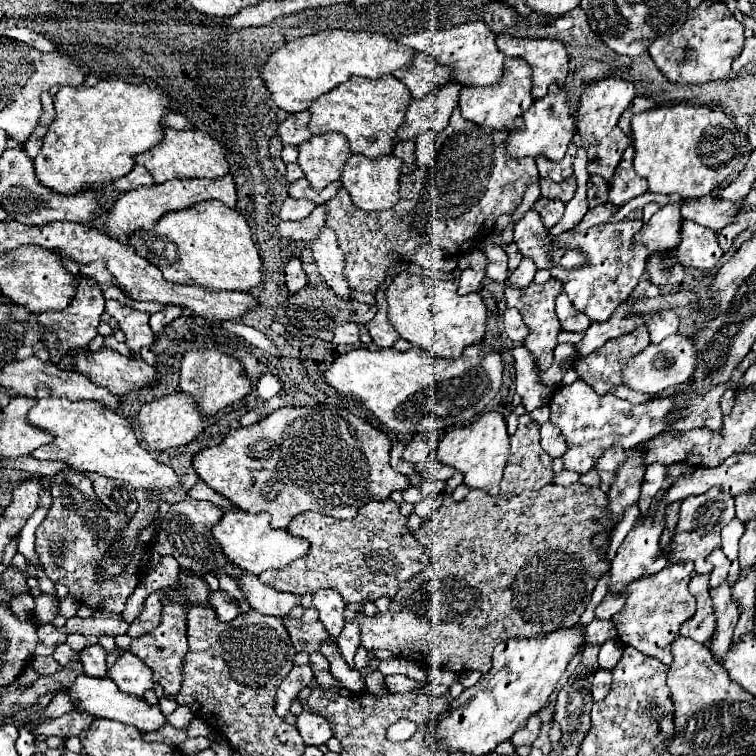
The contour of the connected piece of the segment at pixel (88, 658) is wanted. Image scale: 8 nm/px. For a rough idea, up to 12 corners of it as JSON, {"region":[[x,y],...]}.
{"region":[[100,644],[86,646],[82,652],[84,672],[104,678],[106,650]]}

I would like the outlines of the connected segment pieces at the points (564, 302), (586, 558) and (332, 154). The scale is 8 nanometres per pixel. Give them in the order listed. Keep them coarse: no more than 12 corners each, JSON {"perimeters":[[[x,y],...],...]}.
{"perimeters":[[[566,292],[556,300],[562,330],[586,332],[590,318],[578,312]],[[520,416],[500,494],[414,536],[428,564],[362,646],[490,670],[578,624],[610,570],[598,486]],[[338,132],[298,144],[298,166],[314,190],[340,180],[350,156]]]}

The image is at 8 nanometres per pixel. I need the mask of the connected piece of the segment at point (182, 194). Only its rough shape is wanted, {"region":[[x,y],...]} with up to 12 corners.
{"region":[[230,174],[168,180],[124,192],[106,218],[126,242],[170,210],[216,198],[236,206]]}

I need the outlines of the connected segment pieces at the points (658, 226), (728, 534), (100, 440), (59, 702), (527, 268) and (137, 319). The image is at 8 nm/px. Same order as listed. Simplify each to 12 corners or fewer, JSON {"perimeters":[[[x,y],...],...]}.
{"perimeters":[[[684,200],[662,206],[642,228],[642,244],[670,250],[682,240]],[[738,518],[722,528],[722,550],[738,558],[738,540],[744,524]],[[38,382],[34,458],[156,492],[180,482],[128,420]],[[66,692],[50,700],[40,714],[42,720],[54,720],[74,710]],[[522,258],[510,274],[514,288],[526,288],[536,274],[532,258]],[[108,300],[106,312],[118,320],[132,352],[154,344],[148,312]]]}

